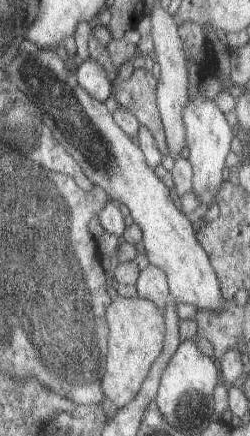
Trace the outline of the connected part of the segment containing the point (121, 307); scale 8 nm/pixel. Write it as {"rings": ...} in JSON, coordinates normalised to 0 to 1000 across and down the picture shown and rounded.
{"rings":[[[464,679],[416,716],[416,734],[432,748],[432,807],[416,821],[416,862],[400,872],[408,899],[432,917],[448,917],[456,940],[520,927],[528,913],[560,899],[616,826],[648,812],[656,775],[664,775],[664,729],[640,706],[584,683],[512,683]]]}

